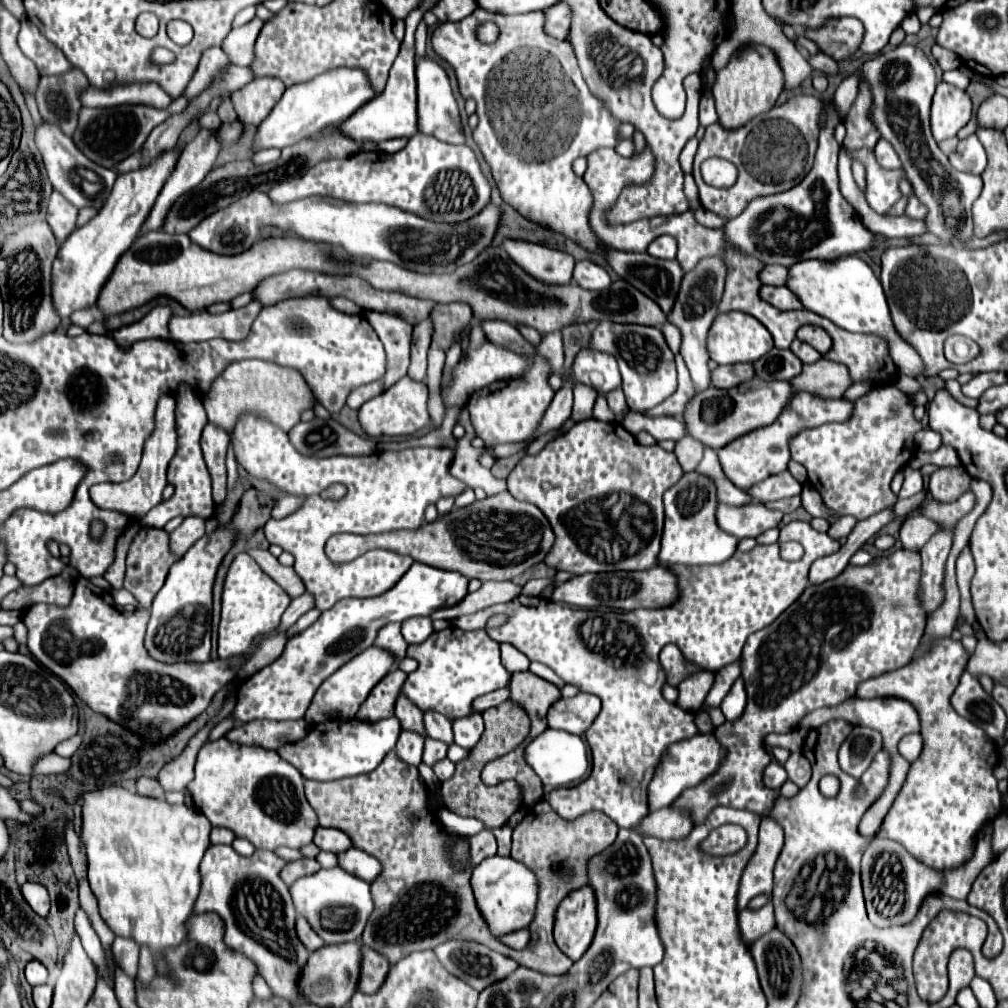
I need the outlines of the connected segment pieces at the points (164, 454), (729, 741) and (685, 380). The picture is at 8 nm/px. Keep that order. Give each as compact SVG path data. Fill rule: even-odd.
M163 395L159 399L159 405L157 405L157 413L155 413L157 421L155 421L155 431L151 435L151 439L147 439L145 443L145 449L143 449L143 459L141 459L141 465L135 473L133 479L129 481L123 481L123 483L99 483L99 485L93 485L89 489L91 493L91 499L97 507L101 509L117 509L117 511L123 511L123 513L129 513L133 515L135 519L143 517L151 507L159 505L163 499L161 499L161 493L163 493L163 487L167 485L167 465L169 461L173 459L175 455L175 449L177 449L177 433L175 433L175 399L171 395Z
M899 549L889 553L887 557L873 559L865 567L849 565L839 577L821 585L809 585L807 591L803 591L803 595L787 611L783 611L783 615L779 615L775 623L771 623L771 627L765 627L763 631L751 635L743 647L741 663L747 689L747 707L739 719L727 721L715 729L715 737L725 749L723 763L713 775L703 779L703 783L683 791L683 795L679 795L679 799L675 799L675 805L671 807L687 811L693 825L703 823L707 815L719 805L767 815L779 793L765 787L761 781L763 767L771 763L771 754L761 743L763 737L769 733L793 731L805 713L819 707L839 705L855 695L855 689L861 681L907 665L921 643L927 621L927 613L919 603L919 583L919 553ZM721 783L727 783L727 791L723 791L721 795L713 795L711 791Z
M677 355L675 361L677 361L677 373L679 373L679 387L677 387L677 391L669 399L665 399L661 405L642 412L644 415L649 417L659 417L659 415L679 417L683 413L687 401L691 399L691 395L695 395L695 387L693 387L693 381L689 377L689 371L687 371L687 367L683 363L683 357Z

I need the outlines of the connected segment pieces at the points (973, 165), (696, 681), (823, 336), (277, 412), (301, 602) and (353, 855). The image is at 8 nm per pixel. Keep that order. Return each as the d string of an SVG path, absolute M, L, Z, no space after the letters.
M969 135L967 139L959 141L957 149L953 153L949 153L949 161L955 169L967 171L973 175L981 175L983 169L987 167L985 149L975 135Z
M701 671L701 673L687 677L677 687L679 689L677 705L683 707L685 711L697 711L703 705L703 699L707 697L711 685L713 685L713 673L711 671Z
M803 325L797 331L797 339L809 343L813 349L817 349L821 355L825 355L831 349L831 337L827 335L827 331L823 331L821 327L815 325Z
M247 359L247 361L231 363L213 381L211 391L203 397L203 405L207 411L209 423L225 429L227 433L233 431L233 427L237 425L243 413L269 419L273 425L289 433L289 429L301 421L301 413L317 405L317 399L297 369L281 367L271 361Z
M303 593L301 597L297 597L297 599L293 599L291 601L291 605L287 607L287 611L283 613L283 617L281 617L281 623L279 623L279 627L277 627L277 631L279 633L283 633L283 631L287 631L303 613L307 613L309 609L313 609L313 595L309 595L309 593Z
M349 847L347 851L341 851L337 855L337 863L341 869L349 871L351 875L357 875L359 879L365 879L367 883L371 883L381 871L379 861L357 847Z

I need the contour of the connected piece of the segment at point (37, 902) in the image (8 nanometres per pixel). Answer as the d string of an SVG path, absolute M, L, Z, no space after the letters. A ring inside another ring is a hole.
M25 883L21 885L21 893L23 893L23 899L31 905L31 909L41 915L41 917L47 917L49 913L49 895L47 895L47 889L39 883Z

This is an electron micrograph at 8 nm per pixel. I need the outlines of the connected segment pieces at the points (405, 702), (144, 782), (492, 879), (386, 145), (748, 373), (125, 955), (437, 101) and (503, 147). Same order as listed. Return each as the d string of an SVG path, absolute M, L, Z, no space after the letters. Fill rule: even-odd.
M403 693L399 695L399 699L395 703L395 717L401 721L403 729L419 731L421 735L427 735L423 729L423 711L419 707L415 707L415 703L411 703Z
M139 777L139 779L137 779L137 793L139 793L139 795L147 795L147 797L157 797L157 799L161 799L161 797L163 797L163 787L159 785L157 779Z
M501 855L487 857L483 859L483 863L473 867L471 887L473 887L477 909L481 911L489 931L495 937L529 927L535 915L537 885L535 885L535 875L523 863L515 861L513 857L501 857Z
M399 137L399 139L389 139L389 141L379 143L379 149L385 151L385 153L395 153L395 151L403 149L405 145L407 145L407 139L405 137Z
M737 363L737 365L723 365L711 371L711 387L717 389L731 389L747 379L753 379L753 367L749 363Z
M115 937L113 941L113 955L117 963L129 977L137 975L137 961L139 961L139 945L127 937Z
M423 57L417 63L417 129L419 129L419 133L431 135L445 143L453 143L453 145L465 143L465 137L461 131L459 109L457 109L457 101L451 91L449 77L435 61L431 61L427 57Z
M475 9L469 17L457 23L441 23L433 31L431 43L435 53L453 67L459 83L459 93L465 99L473 97L477 103L479 125L473 133L473 139L481 149L487 165L491 167L491 175L497 183L503 201L511 205L527 221L533 221L549 231L561 233L591 253L603 255L603 243L591 231L589 225L593 195L585 181L573 173L573 161L577 157L589 155L599 147L615 147L619 143L619 123L603 107L603 103L597 97L593 97L587 89L577 67L577 59L571 51L571 45L567 41L551 39L543 31L541 11L501 17L485 9ZM483 21L493 21L499 27L499 37L495 43L481 43L477 39L477 27Z

